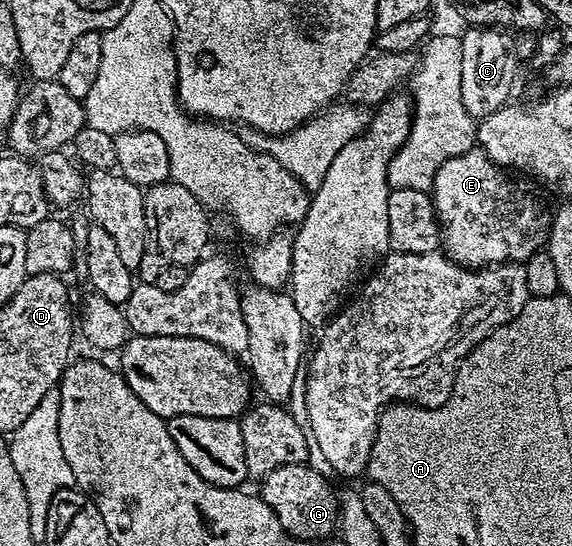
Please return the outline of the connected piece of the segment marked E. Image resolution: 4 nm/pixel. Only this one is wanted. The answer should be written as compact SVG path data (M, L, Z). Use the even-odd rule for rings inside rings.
M480 147L464 151L440 167L432 196L438 213L440 245L451 261L468 269L525 263L545 246L551 214L510 177Z

